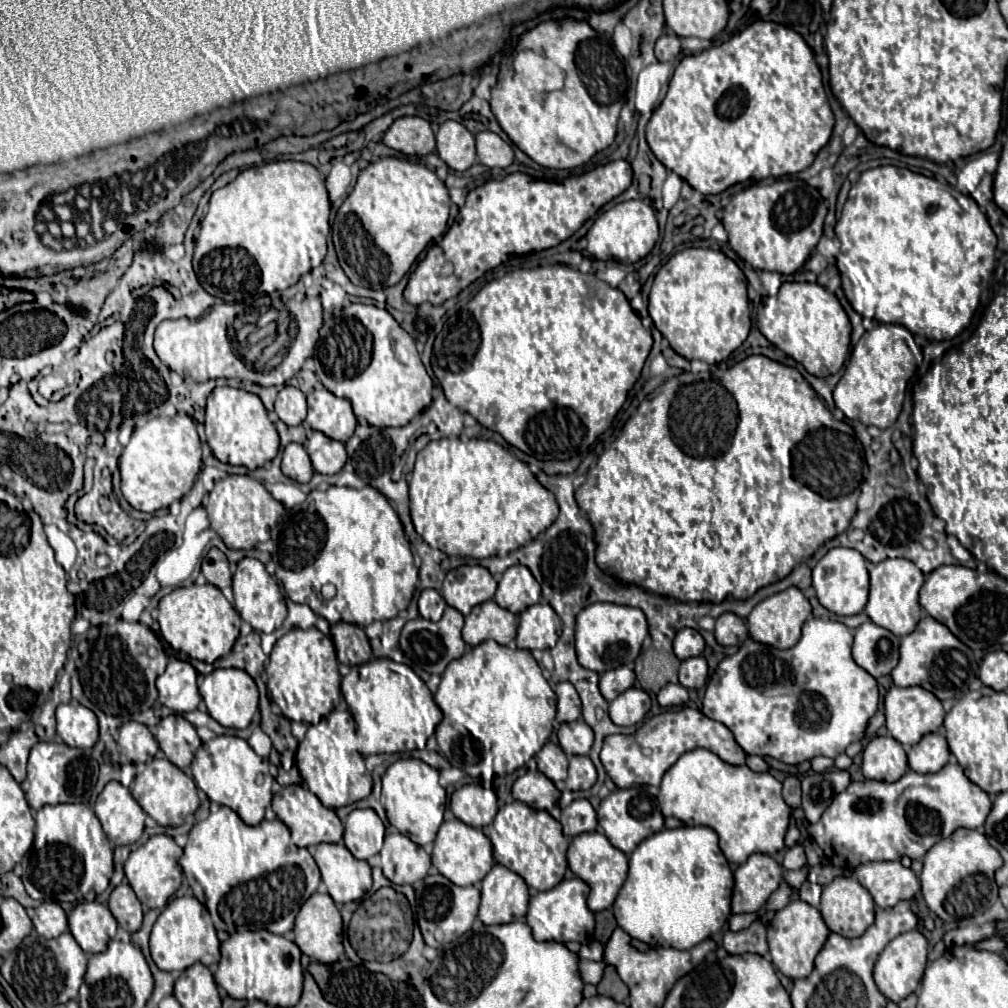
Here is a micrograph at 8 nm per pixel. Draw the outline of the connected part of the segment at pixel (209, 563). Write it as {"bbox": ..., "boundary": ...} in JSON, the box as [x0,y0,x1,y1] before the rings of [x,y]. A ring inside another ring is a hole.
{"bbox":[202,548,232,590],"boundary":[[[212,548],[202,560],[202,574],[206,576],[210,584],[218,586],[220,590],[224,590],[226,586],[232,586],[232,574],[228,568],[228,560],[218,548]]]}

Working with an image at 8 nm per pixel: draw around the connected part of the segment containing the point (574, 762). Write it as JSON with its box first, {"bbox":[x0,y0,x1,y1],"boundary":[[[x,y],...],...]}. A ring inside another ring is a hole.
{"bbox":[566,756,596,790],"boundary":[[[572,756],[566,786],[570,790],[590,790],[596,782],[596,768],[588,756]]]}

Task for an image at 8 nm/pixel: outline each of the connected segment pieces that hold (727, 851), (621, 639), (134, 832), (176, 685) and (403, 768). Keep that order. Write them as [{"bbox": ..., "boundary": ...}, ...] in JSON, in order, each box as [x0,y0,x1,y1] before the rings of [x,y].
[{"bbox":[658,748,790,864],"boundary":[[[704,748],[682,754],[664,774],[658,802],[664,816],[674,816],[688,826],[710,826],[720,838],[720,850],[732,864],[746,862],[754,852],[774,854],[784,848],[790,808],[782,800],[782,784],[768,772],[726,764]]]},{"bbox":[574,602,648,674],"boundary":[[[594,602],[586,606],[576,616],[576,630],[574,630],[574,646],[580,666],[594,670],[598,674],[618,668],[618,666],[632,666],[642,650],[642,642],[648,636],[648,622],[642,610],[620,606],[612,602]]]},{"bbox":[94,782,146,846],"boundary":[[[108,782],[100,792],[94,812],[102,822],[104,834],[114,846],[134,844],[144,830],[146,812],[120,782]]]},{"bbox":[156,660,202,712],"boundary":[[[170,660],[166,672],[158,676],[156,686],[160,692],[160,702],[176,712],[192,712],[202,702],[196,686],[198,672],[190,662]]]},{"bbox":[380,758,446,846],"boundary":[[[406,758],[394,762],[382,778],[382,798],[380,798],[388,822],[406,834],[412,842],[424,846],[436,838],[442,824],[442,814],[446,806],[446,790],[438,782],[438,770],[428,766],[418,758]]]}]

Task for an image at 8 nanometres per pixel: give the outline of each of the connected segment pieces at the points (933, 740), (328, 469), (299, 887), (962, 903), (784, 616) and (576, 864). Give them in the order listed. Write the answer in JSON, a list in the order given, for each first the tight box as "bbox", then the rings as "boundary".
[{"bbox":[908,732,950,772],"boundary":[[[938,732],[922,736],[918,744],[908,748],[908,764],[914,772],[938,772],[950,758],[946,738]]]},{"bbox":[306,432,346,474],"boundary":[[[312,432],[306,442],[306,450],[314,470],[320,474],[336,474],[346,464],[344,444],[324,436],[322,432]]]},{"bbox":[180,806,320,934],"boundary":[[[220,806],[208,818],[194,824],[180,858],[180,866],[194,896],[208,908],[214,928],[228,934],[236,930],[268,930],[274,934],[292,930],[300,906],[316,892],[320,884],[320,870],[312,854],[292,842],[290,830],[282,820],[262,820],[258,826],[248,826],[228,806]]]},{"bbox":[920,828,1002,922],"boundary":[[[958,828],[952,836],[936,842],[924,856],[924,868],[920,874],[920,886],[922,886],[922,896],[932,914],[936,914],[944,922],[960,922],[964,918],[972,918],[976,912],[984,914],[998,902],[998,884],[994,880],[994,872],[1002,866],[1002,856],[990,842],[986,842],[986,836],[980,834],[978,830],[968,830],[968,828]]]},{"bbox":[746,586,812,648],"boundary":[[[790,586],[784,592],[768,596],[760,604],[756,604],[756,608],[746,618],[746,624],[748,624],[750,636],[756,642],[762,642],[762,644],[768,644],[774,648],[792,648],[798,642],[800,628],[810,614],[812,614],[812,606],[810,606],[808,598],[796,586]]]},{"bbox":[568,832,628,912],"boundary":[[[586,832],[576,836],[568,848],[568,864],[570,870],[578,878],[582,878],[590,888],[590,892],[584,894],[590,912],[600,912],[614,904],[616,894],[622,888],[628,874],[628,856],[622,854],[618,848],[614,848],[602,832]]]}]

